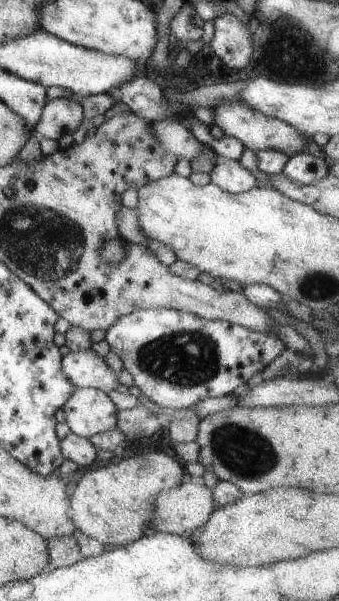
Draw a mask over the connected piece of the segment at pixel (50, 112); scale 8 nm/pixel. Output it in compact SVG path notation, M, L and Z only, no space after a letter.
M68 97L47 99L34 132L39 137L59 141L64 134L73 134L84 119L82 105Z

